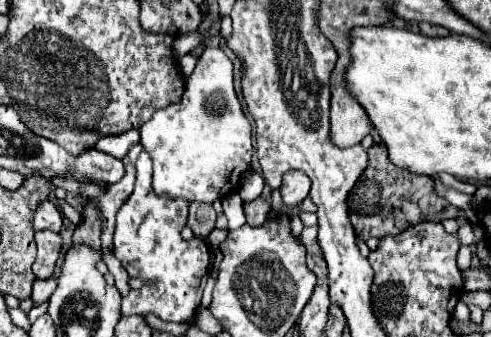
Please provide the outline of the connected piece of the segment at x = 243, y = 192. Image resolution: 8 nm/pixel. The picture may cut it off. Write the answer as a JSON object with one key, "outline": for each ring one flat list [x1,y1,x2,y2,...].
{"outline":[[246,171,246,175,242,177,242,183,238,187,238,195,242,197,244,203,250,203,256,197,260,197,262,187,264,187,264,179,254,171]]}

